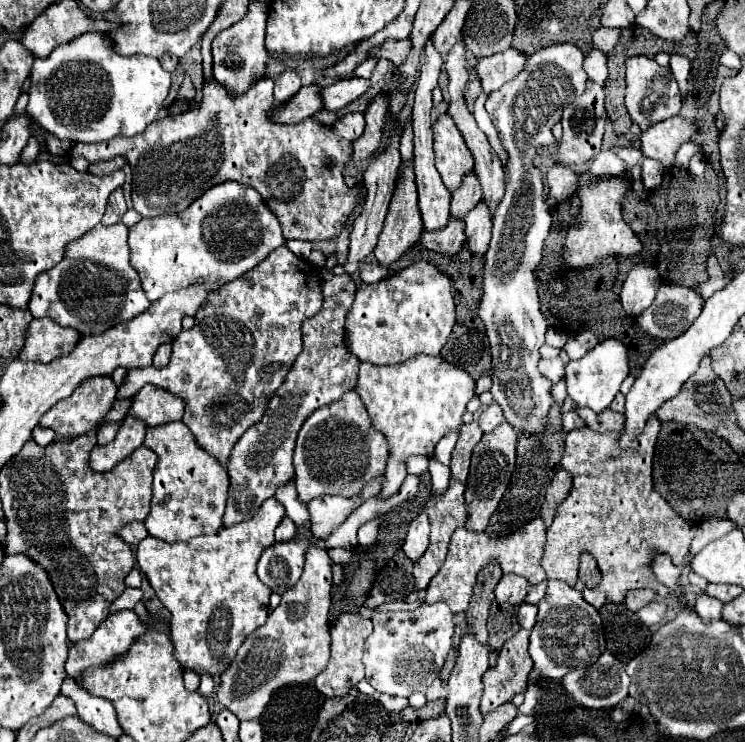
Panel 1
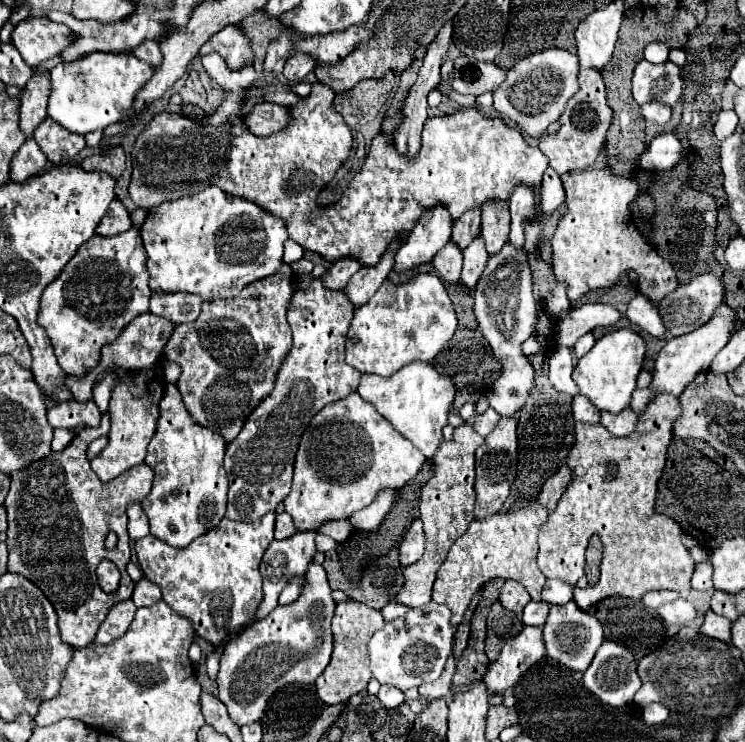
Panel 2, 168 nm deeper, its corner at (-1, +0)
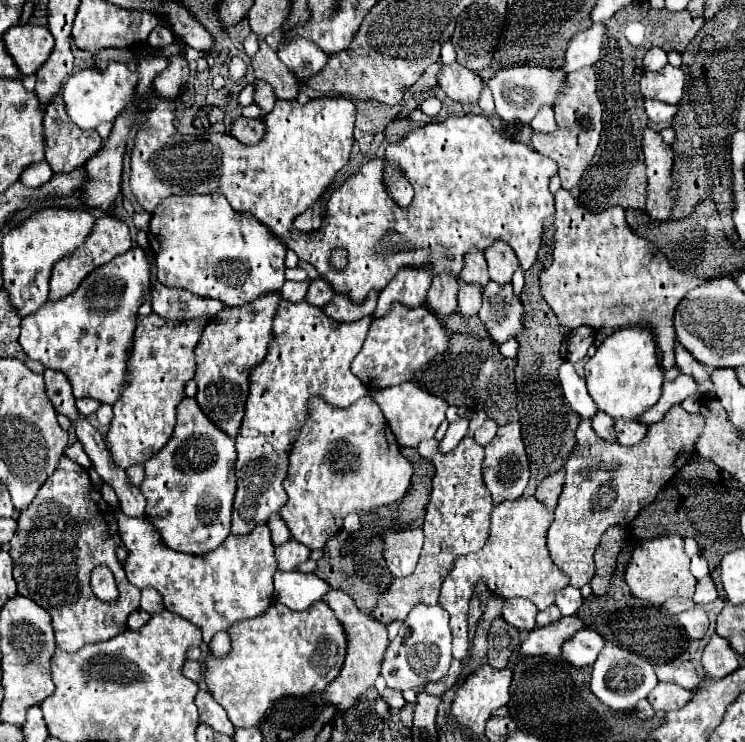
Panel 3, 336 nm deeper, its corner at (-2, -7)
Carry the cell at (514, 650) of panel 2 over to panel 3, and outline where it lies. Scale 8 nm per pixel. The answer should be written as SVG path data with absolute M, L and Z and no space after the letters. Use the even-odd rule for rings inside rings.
M563 616L549 626L535 628L523 640L519 658L523 658L523 656L545 656L545 654L559 654L561 656L563 644L583 628L585 628L585 624L577 616Z

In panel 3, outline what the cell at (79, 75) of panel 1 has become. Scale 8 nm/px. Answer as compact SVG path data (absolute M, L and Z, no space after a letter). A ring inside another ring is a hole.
M111 62L105 72L81 70L73 74L63 88L63 100L67 106L67 114L83 130L97 128L99 122L115 120L117 114L121 114L123 108L133 102L135 82L137 82L137 74L129 70L123 62Z

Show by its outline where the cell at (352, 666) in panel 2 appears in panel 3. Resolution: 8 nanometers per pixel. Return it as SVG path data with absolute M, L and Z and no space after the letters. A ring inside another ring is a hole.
M331 588L325 596L323 602L335 612L335 616L341 620L341 624L347 630L347 640L349 640L349 650L347 650L347 658L343 664L343 670L339 674L339 678L335 682L331 682L325 690L325 698L329 704L337 706L339 710L345 710L349 706L353 706L359 698L359 694L363 694L369 686L375 684L375 678L379 676L381 670L381 658L385 654L385 648L389 644L387 638L387 630L381 622L375 622L371 616L367 614L359 614L355 602L341 590Z

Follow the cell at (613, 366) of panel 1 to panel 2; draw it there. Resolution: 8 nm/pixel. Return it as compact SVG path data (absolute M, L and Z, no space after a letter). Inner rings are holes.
M618 329L598 339L596 345L584 357L578 359L578 365L572 373L572 379L578 385L580 395L588 397L590 403L596 405L600 411L618 413L626 409L630 395L636 389L636 377L644 361L644 351L644 339L632 329Z

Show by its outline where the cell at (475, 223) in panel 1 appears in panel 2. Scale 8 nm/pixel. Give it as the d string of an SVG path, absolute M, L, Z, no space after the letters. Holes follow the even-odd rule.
M478 233L466 249L462 249L462 255L464 255L464 267L462 267L462 279L460 281L468 289L474 289L476 281L480 279L480 275L486 267L486 259L488 259L488 251L484 247L482 233Z

